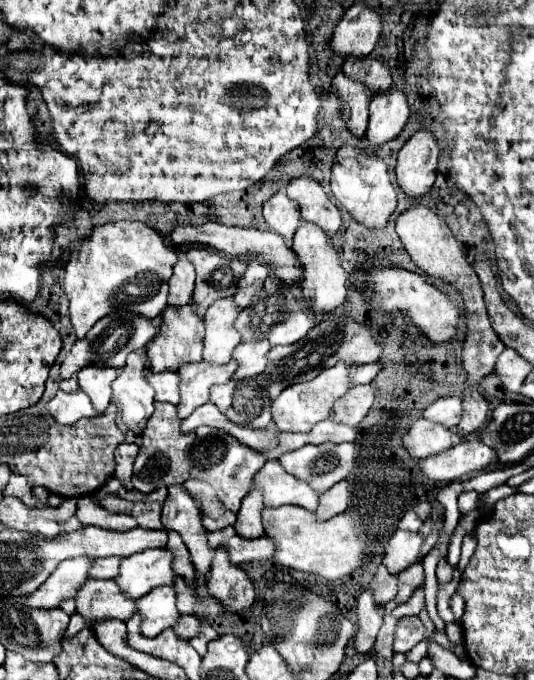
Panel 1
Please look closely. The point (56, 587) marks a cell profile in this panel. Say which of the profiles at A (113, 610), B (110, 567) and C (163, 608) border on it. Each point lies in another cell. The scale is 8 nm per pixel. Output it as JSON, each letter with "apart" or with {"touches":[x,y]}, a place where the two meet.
{"A":{"touches":[80,587]},"B":{"touches":[89,569]},"C":"apart"}

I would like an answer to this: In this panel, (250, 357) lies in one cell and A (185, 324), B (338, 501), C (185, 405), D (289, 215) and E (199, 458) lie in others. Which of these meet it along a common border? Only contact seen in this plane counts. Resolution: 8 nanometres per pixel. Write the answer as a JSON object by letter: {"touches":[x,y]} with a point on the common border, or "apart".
{"A":"apart","B":"apart","C":{"touches":[235,368]},"D":"apart","E":"apart"}

